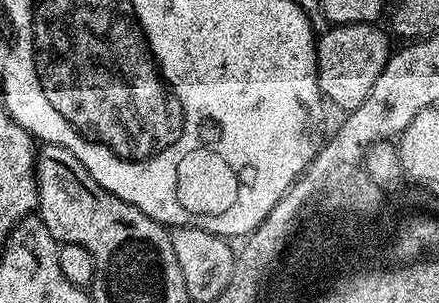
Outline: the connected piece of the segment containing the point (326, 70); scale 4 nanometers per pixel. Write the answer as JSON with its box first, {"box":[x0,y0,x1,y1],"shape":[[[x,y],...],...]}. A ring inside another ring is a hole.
{"box":[315,24,392,110],"shape":[[[336,24],[328,27],[328,32],[318,37],[315,53],[317,54],[317,78],[319,89],[323,91],[324,101],[328,105],[336,104],[342,110],[361,106],[377,82],[377,74],[385,70],[387,60],[391,57],[392,37],[370,24]],[[391,39],[391,40],[390,40]]]}

